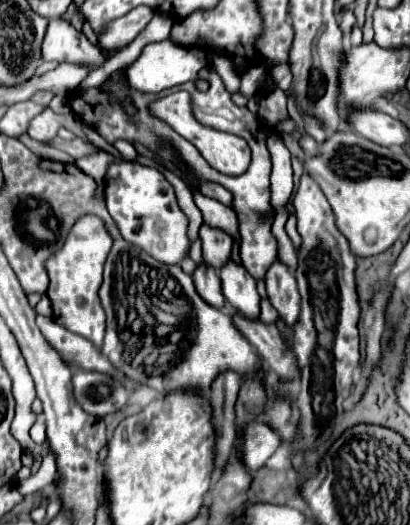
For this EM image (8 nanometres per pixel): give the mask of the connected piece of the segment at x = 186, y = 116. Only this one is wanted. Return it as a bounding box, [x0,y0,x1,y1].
[150,91,250,176]

